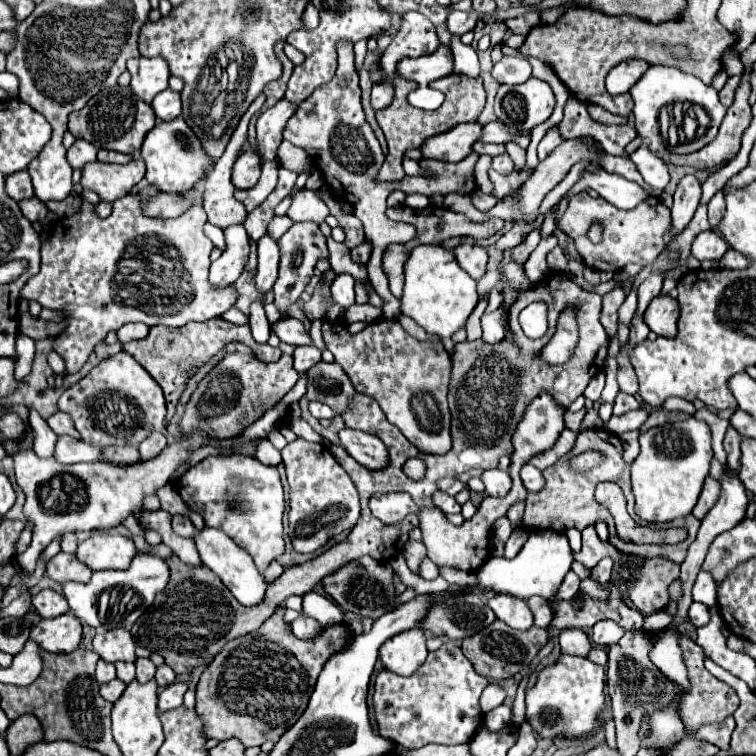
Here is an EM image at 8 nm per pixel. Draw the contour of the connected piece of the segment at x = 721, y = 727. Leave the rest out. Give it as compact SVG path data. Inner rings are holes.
M734 716L726 718L726 722L718 722L718 724L702 724L698 730L696 730L696 738L698 740L708 740L710 744L718 746L720 750L728 750L730 746L730 736L736 728L736 722L734 722Z

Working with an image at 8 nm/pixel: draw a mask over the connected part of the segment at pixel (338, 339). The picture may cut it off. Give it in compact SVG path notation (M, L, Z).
M322 318L322 334L326 340L326 348L334 354L334 362L342 366L342 370L348 374L350 382L360 394L366 394L374 398L380 408L384 410L388 422L398 426L398 430L422 452L430 454L444 454L450 450L450 410L446 402L448 394L448 382L450 382L450 356L444 350L440 342L420 342L412 338L398 320L386 320L374 322L366 326L364 330L350 334L348 322L330 322L328 318Z

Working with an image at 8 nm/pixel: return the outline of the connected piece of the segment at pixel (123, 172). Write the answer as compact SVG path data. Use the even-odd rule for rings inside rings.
M134 158L132 162L120 164L86 164L82 170L82 188L94 190L104 202L114 202L126 196L146 174L146 164L142 158Z

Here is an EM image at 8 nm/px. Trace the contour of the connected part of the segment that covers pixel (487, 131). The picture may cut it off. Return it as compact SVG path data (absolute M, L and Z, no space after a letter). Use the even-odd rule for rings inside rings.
M488 122L484 126L484 134L482 134L482 142L496 142L496 144L508 144L510 142L510 130L500 122Z

